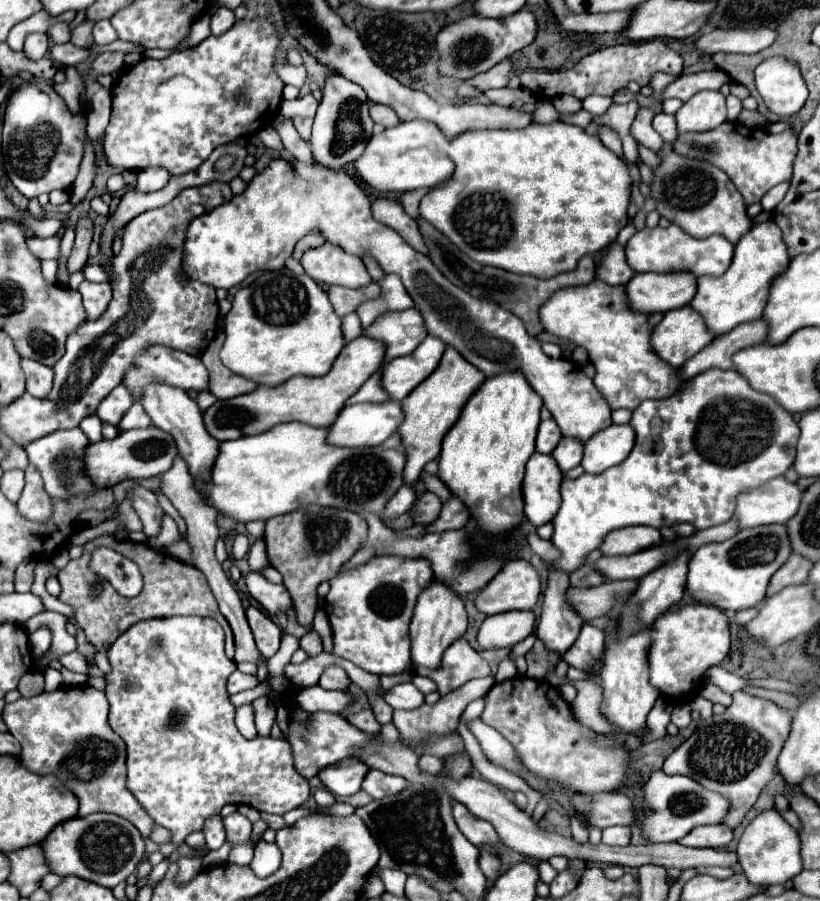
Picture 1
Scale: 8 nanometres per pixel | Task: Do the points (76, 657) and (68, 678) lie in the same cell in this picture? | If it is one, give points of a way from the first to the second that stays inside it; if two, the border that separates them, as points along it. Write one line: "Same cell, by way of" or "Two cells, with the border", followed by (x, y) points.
Two cells, with the border (63, 666), (65, 666), (69, 671), (74, 671), (75, 673), (85, 674), (89, 676)

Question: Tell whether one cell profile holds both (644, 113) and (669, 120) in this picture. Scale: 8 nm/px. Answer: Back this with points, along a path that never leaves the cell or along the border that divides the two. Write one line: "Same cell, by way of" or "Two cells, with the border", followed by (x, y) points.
Two cells, with the border (656, 115), (652, 122), (653, 127), (655, 128), (655, 131), (657, 131), (657, 133), (659, 133), (659, 135), (661, 135), (661, 137), (666, 142)

